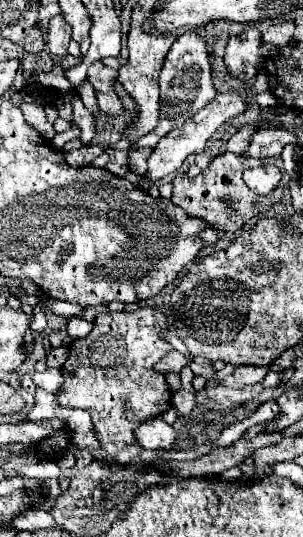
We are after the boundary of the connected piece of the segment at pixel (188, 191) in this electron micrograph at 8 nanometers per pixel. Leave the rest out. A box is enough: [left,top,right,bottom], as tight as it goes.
[173,154,273,238]

